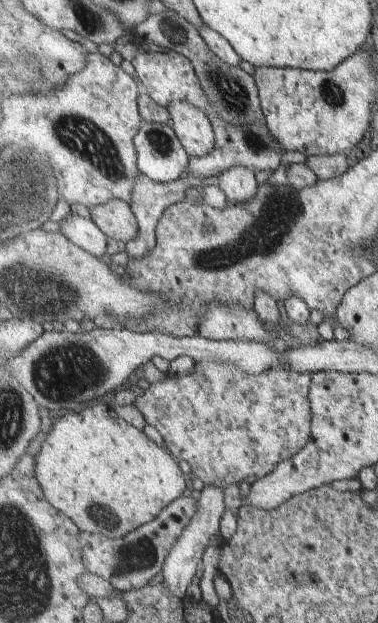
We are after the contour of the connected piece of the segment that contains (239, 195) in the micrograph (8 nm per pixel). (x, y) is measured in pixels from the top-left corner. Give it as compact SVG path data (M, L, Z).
M232 167L219 176L219 186L232 204L255 199L260 187L256 173L246 167Z

